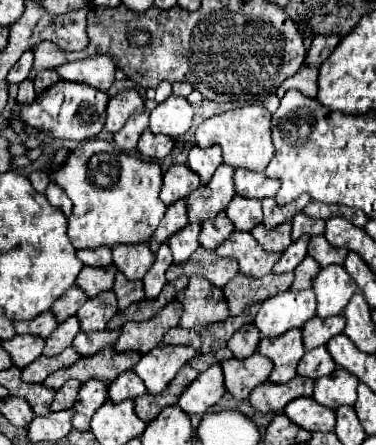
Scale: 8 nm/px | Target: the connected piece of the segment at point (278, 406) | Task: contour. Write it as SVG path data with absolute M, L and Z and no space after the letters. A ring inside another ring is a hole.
M300 375L284 385L274 385L266 381L250 393L250 405L260 413L268 413L268 411L282 413L290 401L298 397L312 397L312 389L314 389L314 381Z

